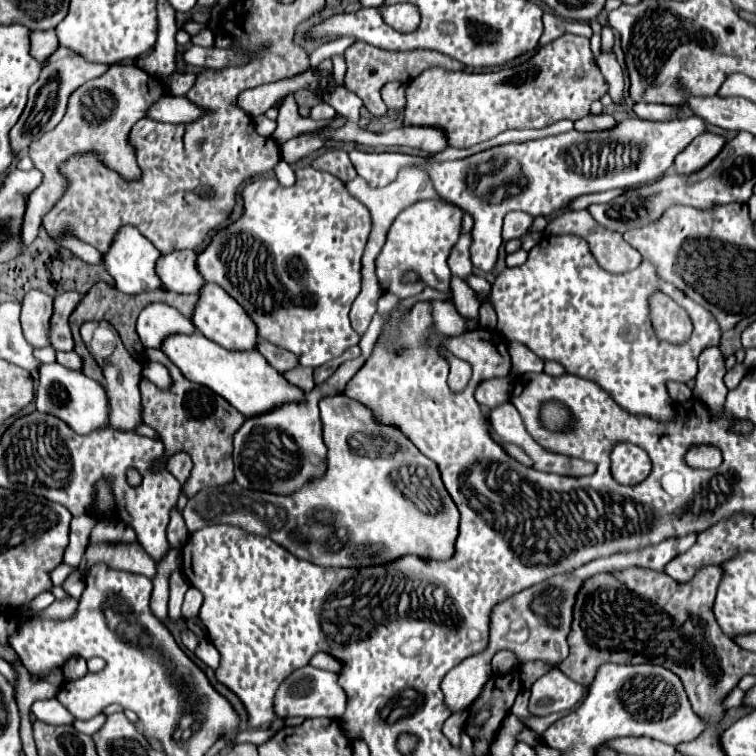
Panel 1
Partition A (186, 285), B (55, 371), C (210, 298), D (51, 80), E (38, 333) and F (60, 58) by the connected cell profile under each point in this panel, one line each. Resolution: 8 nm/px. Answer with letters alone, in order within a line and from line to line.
A
B
C
D F
E

